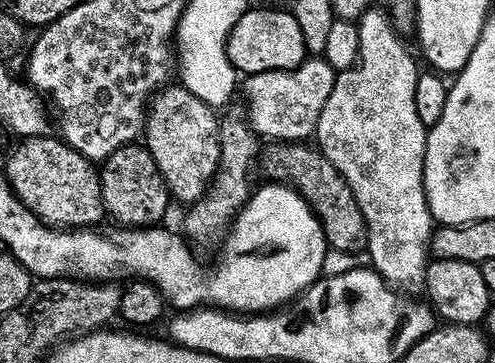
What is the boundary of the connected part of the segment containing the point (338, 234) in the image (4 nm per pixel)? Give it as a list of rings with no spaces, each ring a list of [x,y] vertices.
[[[303,141],[268,142],[261,151],[261,167],[263,163],[266,178],[293,187],[302,195],[304,201],[311,206],[311,212],[318,217],[330,250],[362,252],[367,242],[367,222],[361,217],[361,209],[357,205],[357,197],[353,197],[353,189],[349,189],[345,177],[341,177],[341,173],[337,173],[337,169],[333,169],[333,165],[324,157],[322,151],[314,146],[311,146],[312,148],[307,146],[311,145]]]

